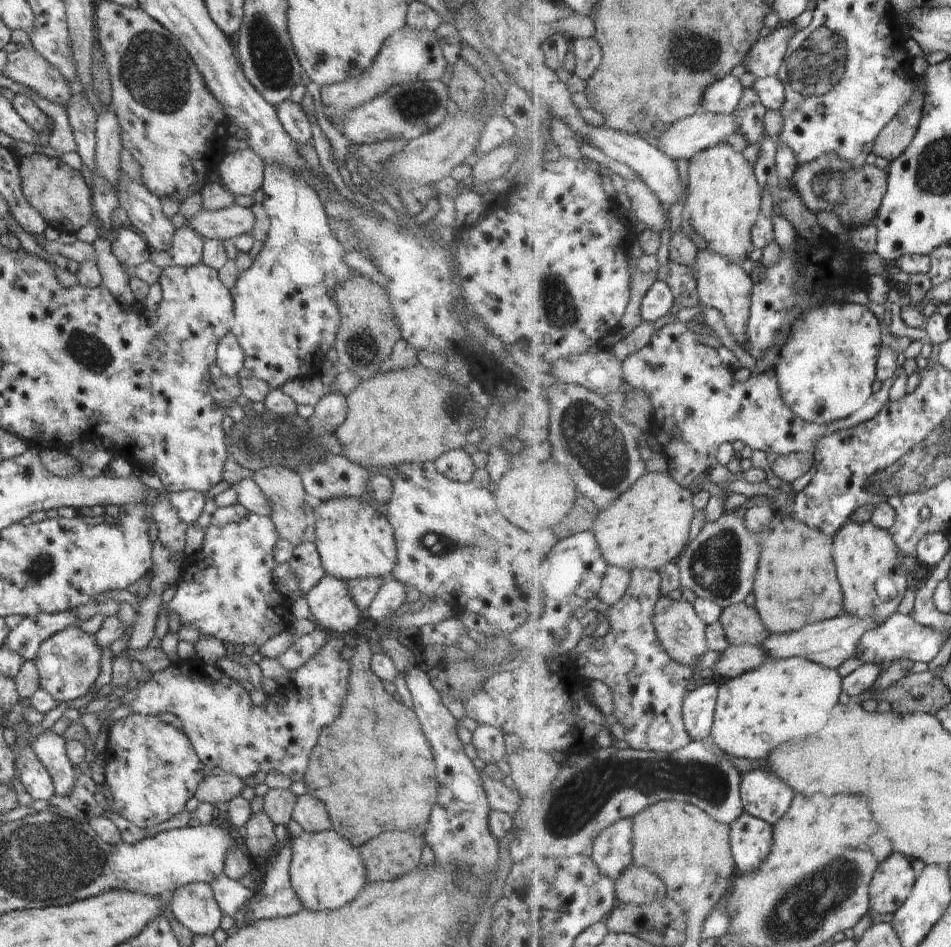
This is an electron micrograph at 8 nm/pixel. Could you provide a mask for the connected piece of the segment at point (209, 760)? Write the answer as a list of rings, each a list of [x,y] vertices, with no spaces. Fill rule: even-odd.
[[[336,636],[331,638],[290,677],[286,686],[272,686],[267,689],[267,700],[262,706],[253,706],[247,691],[238,681],[220,672],[214,664],[206,664],[202,659],[172,663],[166,670],[152,673],[152,678],[144,684],[138,684],[134,690],[128,690],[122,696],[120,704],[130,708],[131,714],[154,715],[160,712],[174,714],[182,722],[183,733],[190,742],[196,757],[203,767],[221,768],[228,774],[236,774],[240,780],[256,776],[258,772],[266,774],[282,773],[292,782],[302,781],[308,769],[310,754],[316,746],[320,730],[332,724],[348,694],[348,674],[350,666],[341,658],[341,650],[347,645],[346,639]]]

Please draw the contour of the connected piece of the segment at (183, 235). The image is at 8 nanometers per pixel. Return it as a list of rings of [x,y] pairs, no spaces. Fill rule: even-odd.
[[[186,223],[174,232],[173,246],[170,255],[173,265],[178,267],[196,266],[202,261],[204,238],[192,232]]]

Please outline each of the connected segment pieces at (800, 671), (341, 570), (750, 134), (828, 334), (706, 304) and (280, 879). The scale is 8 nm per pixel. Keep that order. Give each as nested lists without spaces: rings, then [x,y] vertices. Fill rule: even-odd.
[[[772,658],[760,669],[732,678],[721,686],[711,741],[731,756],[768,760],[776,748],[828,726],[845,692],[844,680],[837,669],[806,658]]]
[[[334,498],[328,502],[312,503],[314,514],[311,516],[311,524],[316,529],[315,546],[326,575],[347,583],[360,578],[391,578],[393,570],[397,567],[397,546],[392,526],[385,515],[376,512],[370,504],[363,503],[360,498]]]
[[[753,88],[745,90],[744,97],[735,114],[739,117],[739,124],[742,127],[740,133],[748,144],[753,145],[763,142],[764,136],[766,136],[764,134],[766,133],[764,118],[766,118],[768,110]]]
[[[844,302],[816,306],[796,326],[792,342],[780,351],[774,366],[788,406],[800,418],[820,425],[844,421],[863,409],[875,396],[872,386],[879,379],[882,334],[882,324],[868,306]]]
[[[709,249],[701,252],[697,258],[695,269],[699,277],[700,304],[692,308],[676,310],[675,320],[679,322],[691,322],[692,318],[702,313],[704,308],[718,308],[718,310],[724,312],[724,318],[726,318],[728,326],[732,328],[734,336],[738,338],[738,342],[742,346],[745,346],[746,342],[748,342],[748,322],[751,322],[752,296],[755,289],[750,274],[741,265],[737,265],[734,260],[726,258],[724,254],[711,252]]]
[[[291,843],[284,848],[280,848],[280,852],[276,852],[272,856],[272,862],[268,862],[266,866],[266,872],[264,872],[264,881],[258,884],[258,889],[253,891],[253,896],[246,900],[243,908],[240,908],[236,914],[234,914],[234,922],[238,929],[247,926],[248,923],[272,919],[272,918],[287,918],[292,914],[297,914],[304,909],[298,894],[292,888],[292,882],[290,879],[290,866],[292,859],[292,848]]]

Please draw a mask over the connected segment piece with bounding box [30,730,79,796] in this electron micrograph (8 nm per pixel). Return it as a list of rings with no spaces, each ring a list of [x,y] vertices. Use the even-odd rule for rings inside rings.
[[[46,730],[30,744],[32,751],[50,774],[55,795],[68,796],[74,790],[79,772],[74,770],[66,755],[65,740],[53,731]]]

